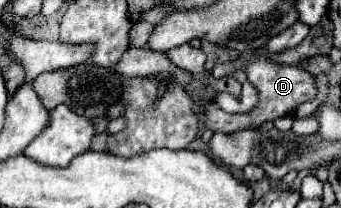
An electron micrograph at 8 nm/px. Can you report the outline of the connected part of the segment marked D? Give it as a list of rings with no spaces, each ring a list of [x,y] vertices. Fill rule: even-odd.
[[[254,57],[248,65],[246,65],[246,75],[248,75],[248,81],[256,85],[258,93],[260,93],[260,105],[256,109],[252,109],[250,113],[226,113],[222,111],[214,101],[210,101],[208,105],[200,107],[204,111],[204,125],[210,127],[212,131],[222,131],[222,133],[234,133],[234,131],[240,131],[240,129],[248,129],[248,127],[258,127],[266,121],[274,121],[282,115],[288,115],[292,109],[296,109],[300,103],[304,101],[310,101],[316,97],[316,85],[314,85],[314,77],[304,71],[302,67],[298,65],[280,65],[280,63],[274,63],[272,59],[268,57]]]

